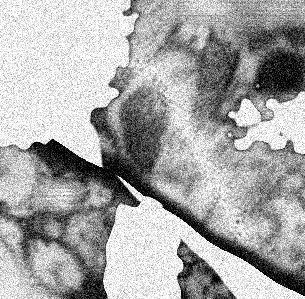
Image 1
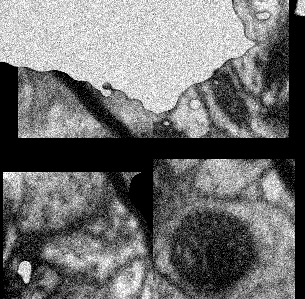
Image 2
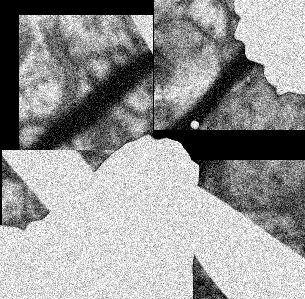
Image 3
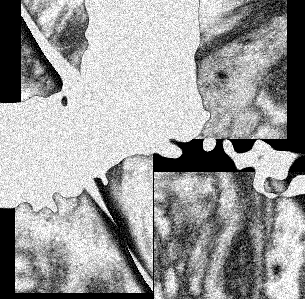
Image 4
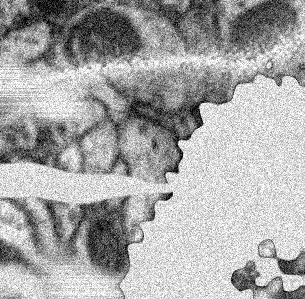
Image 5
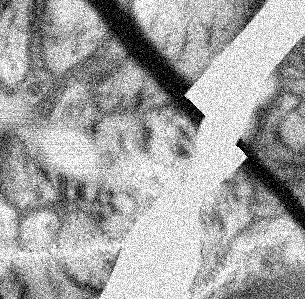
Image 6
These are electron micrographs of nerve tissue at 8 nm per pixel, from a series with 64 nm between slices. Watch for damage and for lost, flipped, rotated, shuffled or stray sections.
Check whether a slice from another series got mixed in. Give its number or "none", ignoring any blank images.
4

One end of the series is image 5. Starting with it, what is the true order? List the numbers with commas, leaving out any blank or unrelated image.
5, 2, 3, 1, 6

